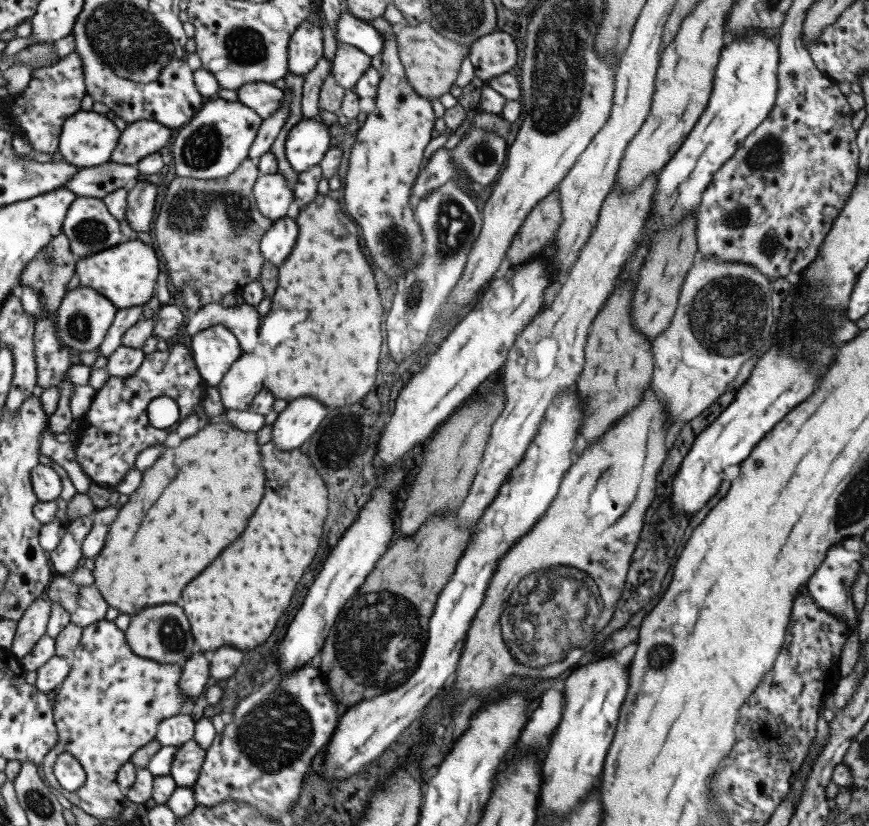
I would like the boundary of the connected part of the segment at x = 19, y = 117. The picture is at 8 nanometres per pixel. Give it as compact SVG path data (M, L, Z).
M75 51L55 66L39 68L27 85L25 94L13 95L1 110L6 118L12 118L12 123L21 130L17 133L26 135L34 150L52 154L60 148L64 123L70 116L81 112L81 100L88 95L85 63L79 52Z

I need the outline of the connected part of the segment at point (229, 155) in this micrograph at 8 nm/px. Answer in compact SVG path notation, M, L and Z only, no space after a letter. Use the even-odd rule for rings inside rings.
M218 97L212 100L208 99L203 109L189 123L181 127L170 145L172 158L175 162L176 177L213 180L234 175L250 158L251 147L258 137L263 121L264 118L259 116L253 108L238 100L229 102L229 100Z

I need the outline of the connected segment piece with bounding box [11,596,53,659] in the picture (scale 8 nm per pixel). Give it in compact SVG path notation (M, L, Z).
M45 596L39 597L18 621L18 629L11 652L19 658L30 654L35 644L48 632L52 603Z

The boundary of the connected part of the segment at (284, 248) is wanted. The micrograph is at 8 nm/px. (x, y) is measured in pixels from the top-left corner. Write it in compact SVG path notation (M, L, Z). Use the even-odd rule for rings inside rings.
M285 217L274 221L270 230L263 235L261 248L266 263L281 266L295 248L299 238L299 225L296 218Z

